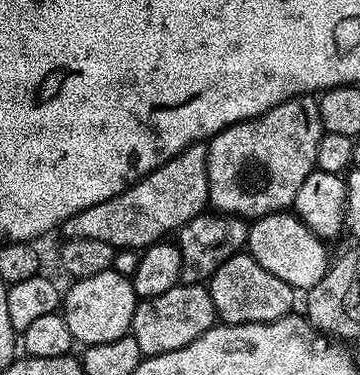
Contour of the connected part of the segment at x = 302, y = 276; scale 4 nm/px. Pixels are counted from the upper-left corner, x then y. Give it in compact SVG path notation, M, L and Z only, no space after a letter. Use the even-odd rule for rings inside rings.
M288 211L258 216L249 224L247 251L263 266L263 270L283 278L295 290L308 290L322 280L331 267L331 259L325 253L326 241L310 230L295 214ZM302 288L302 289L301 289Z

